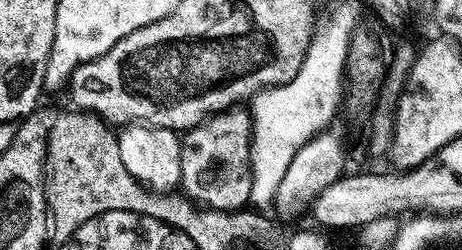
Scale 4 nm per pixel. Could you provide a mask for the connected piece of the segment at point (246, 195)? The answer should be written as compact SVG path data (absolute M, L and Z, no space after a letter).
M243 105L219 111L189 130L180 138L180 186L201 207L219 211L243 211L252 201L253 119Z

